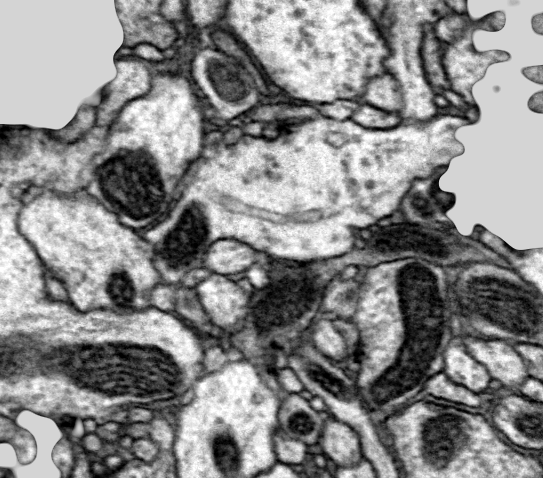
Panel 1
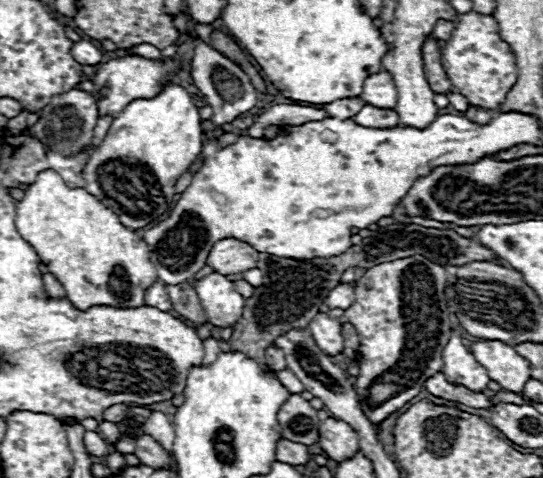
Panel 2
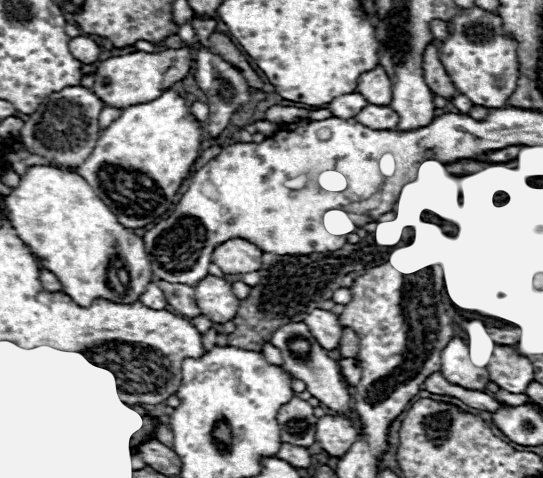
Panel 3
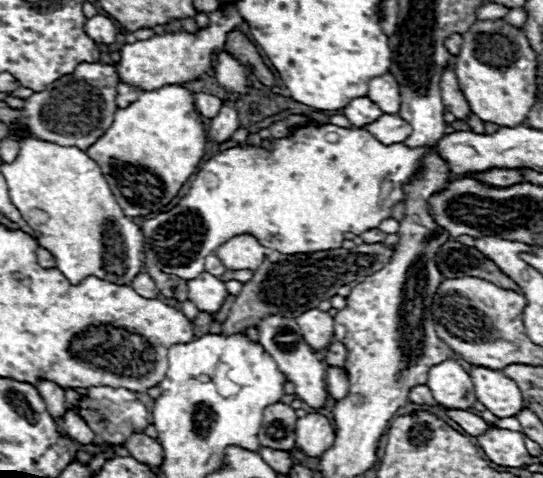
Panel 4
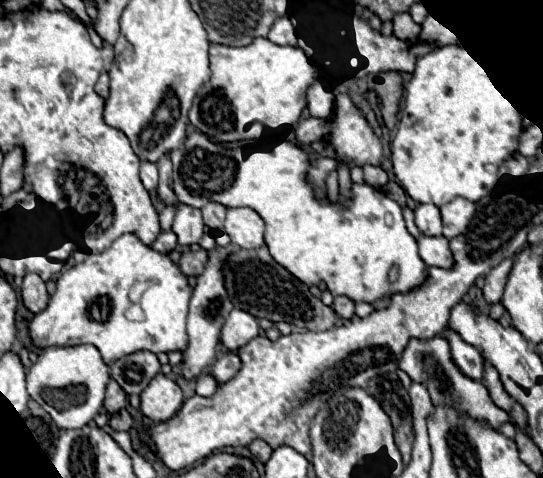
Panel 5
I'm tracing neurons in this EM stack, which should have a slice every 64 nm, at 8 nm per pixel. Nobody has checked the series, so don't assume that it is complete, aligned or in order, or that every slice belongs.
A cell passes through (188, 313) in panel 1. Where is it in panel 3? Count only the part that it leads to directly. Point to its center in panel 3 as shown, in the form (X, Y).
(182, 298)

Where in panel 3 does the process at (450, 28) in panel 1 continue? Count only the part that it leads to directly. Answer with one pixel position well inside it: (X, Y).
(439, 28)

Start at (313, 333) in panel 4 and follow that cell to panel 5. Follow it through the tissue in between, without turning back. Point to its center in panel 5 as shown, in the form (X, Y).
(240, 328)

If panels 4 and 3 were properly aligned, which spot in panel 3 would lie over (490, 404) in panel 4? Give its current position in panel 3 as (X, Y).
(504, 384)

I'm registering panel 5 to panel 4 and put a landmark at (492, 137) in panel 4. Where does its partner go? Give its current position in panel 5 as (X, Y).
(497, 330)

